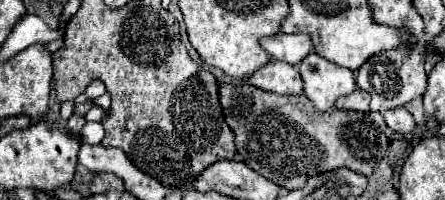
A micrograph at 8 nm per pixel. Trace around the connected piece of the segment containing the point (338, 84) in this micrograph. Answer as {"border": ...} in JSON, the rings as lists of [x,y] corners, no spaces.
{"border":[[[309,53],[299,63],[299,73],[303,79],[303,95],[317,111],[327,111],[335,105],[337,97],[349,95],[357,87],[353,71],[341,69],[317,53]]]}

